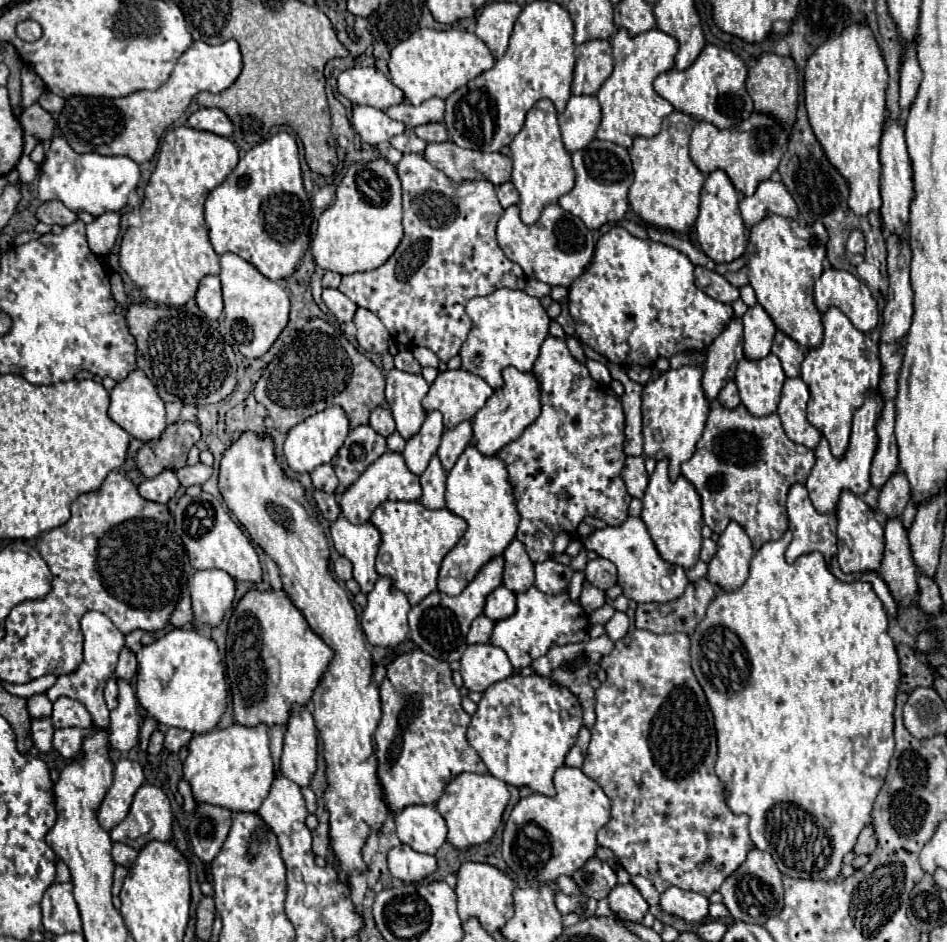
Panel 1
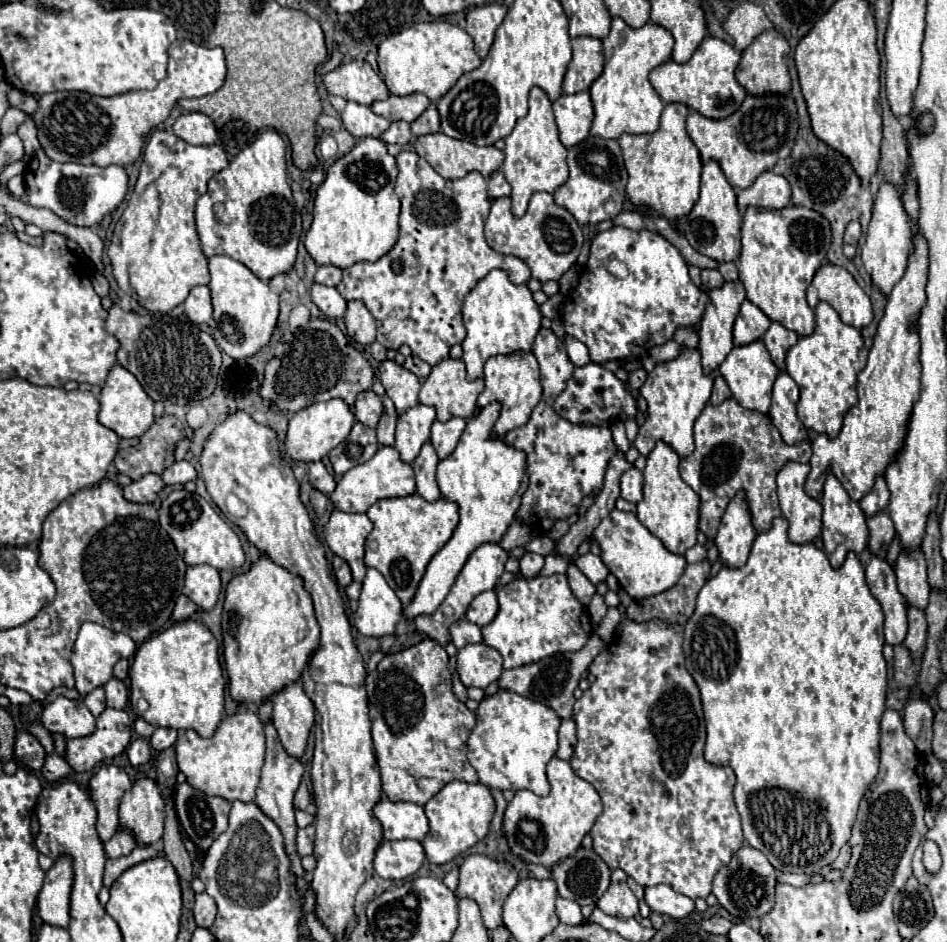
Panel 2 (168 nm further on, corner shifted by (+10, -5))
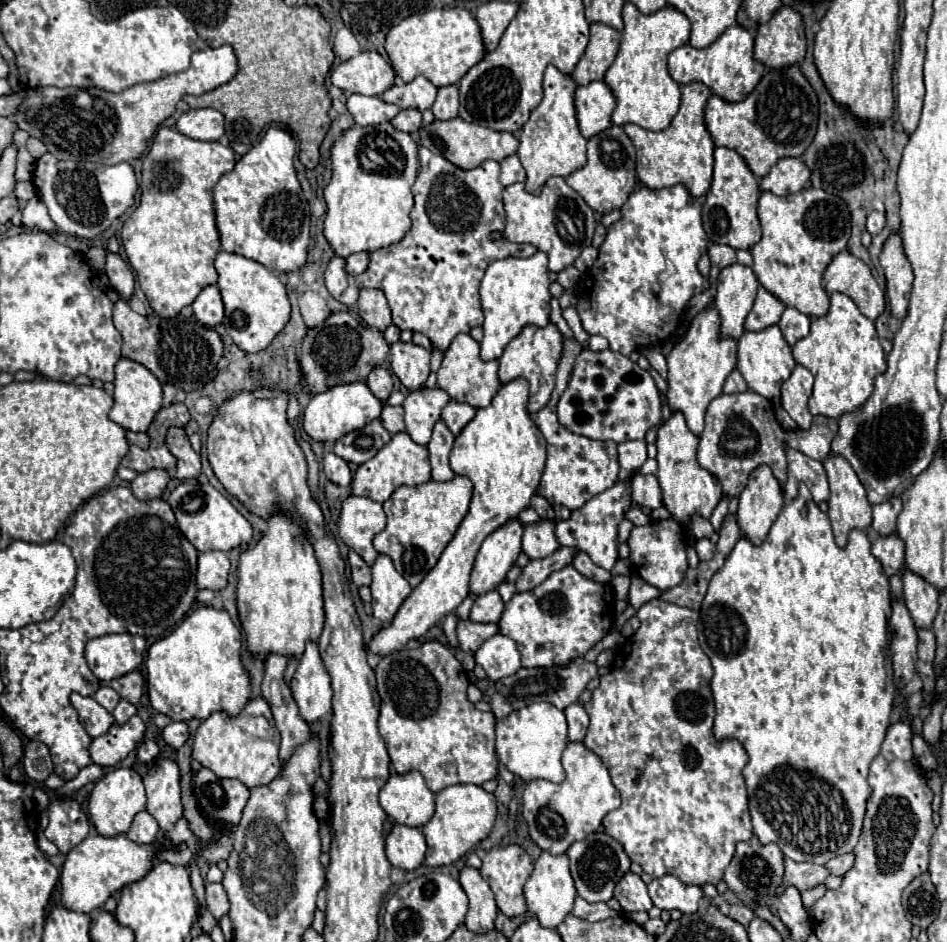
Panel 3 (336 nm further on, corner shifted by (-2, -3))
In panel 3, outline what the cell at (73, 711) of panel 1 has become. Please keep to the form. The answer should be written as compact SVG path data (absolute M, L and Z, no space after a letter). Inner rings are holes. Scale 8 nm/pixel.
M79 693L71 695L71 705L79 715L79 721L83 723L85 731L91 737L99 737L105 735L109 731L109 727L113 725L113 715L107 713L93 697L83 697Z

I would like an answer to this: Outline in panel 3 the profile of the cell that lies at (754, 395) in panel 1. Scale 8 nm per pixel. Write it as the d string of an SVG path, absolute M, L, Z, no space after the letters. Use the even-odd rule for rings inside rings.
M777 325L757 331L757 333L745 331L737 343L737 371L743 375L743 379L747 381L747 387L751 391L763 395L765 399L769 399L773 403L779 403L779 399L781 399L779 389L781 389L783 381L789 379L793 367L795 367L795 359Z

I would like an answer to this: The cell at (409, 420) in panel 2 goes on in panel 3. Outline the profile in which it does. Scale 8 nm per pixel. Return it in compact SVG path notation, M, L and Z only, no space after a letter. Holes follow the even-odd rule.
M419 389L409 393L403 409L405 409L405 425L409 437L419 443L427 445L431 439L431 431L435 423L441 419L443 407L449 403L449 395L443 389Z

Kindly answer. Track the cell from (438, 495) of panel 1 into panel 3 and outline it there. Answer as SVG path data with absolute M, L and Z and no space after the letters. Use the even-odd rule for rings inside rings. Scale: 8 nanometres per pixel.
M439 421L433 429L433 437L427 445L433 481L443 483L443 481L451 481L455 477L455 473L449 467L449 453L451 453L453 441L455 441L455 437L451 435L451 431L445 427L443 421Z

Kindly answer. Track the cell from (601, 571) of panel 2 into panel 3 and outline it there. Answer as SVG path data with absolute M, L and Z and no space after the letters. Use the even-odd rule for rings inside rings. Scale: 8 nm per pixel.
M623 481L615 483L611 489L591 497L581 509L573 511L567 521L559 521L555 527L555 535L561 546L577 547L587 553L591 561L607 571L613 569L617 561L617 525L623 519L623 513L631 505L631 487Z

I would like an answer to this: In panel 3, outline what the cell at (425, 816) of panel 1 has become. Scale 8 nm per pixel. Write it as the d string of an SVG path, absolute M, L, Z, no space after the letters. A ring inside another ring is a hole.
M417 771L391 775L379 793L379 803L395 823L407 827L423 827L435 813L435 795Z

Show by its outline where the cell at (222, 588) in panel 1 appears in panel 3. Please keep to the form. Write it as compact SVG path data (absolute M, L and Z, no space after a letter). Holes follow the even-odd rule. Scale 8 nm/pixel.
M207 551L199 553L199 567L197 567L197 587L221 591L227 585L229 575L229 559L221 551Z

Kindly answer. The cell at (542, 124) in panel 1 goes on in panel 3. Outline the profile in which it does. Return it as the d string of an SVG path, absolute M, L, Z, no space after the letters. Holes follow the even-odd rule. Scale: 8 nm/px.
M547 67L543 77L543 91L545 91L543 101L531 113L529 121L523 125L519 133L519 149L517 149L521 165L527 171L525 189L531 195L539 195L547 179L551 177L565 179L567 175L571 175L571 171L577 171L585 163L587 139L579 133L577 127L577 115L573 105L573 93L575 93L573 79L569 75L563 75L555 67Z

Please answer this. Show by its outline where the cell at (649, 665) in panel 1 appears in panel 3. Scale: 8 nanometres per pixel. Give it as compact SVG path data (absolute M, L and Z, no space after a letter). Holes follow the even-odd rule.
M653 599L637 611L637 617L641 621L641 627L633 633L633 637L627 639L627 643L623 645L623 651L617 655L611 671L601 677L601 685L593 691L591 701L587 701L583 705L589 719L591 719L591 725L587 729L583 745L589 751L595 751L595 755L599 755L599 759L603 759L603 765L607 767L615 789L621 793L621 807L615 811L609 811L605 815L603 827L605 827L607 835L611 835L615 841L619 841L623 845L627 857L631 861L639 863L643 867L643 871L649 873L651 877L663 877L667 873L667 875L679 877L687 885L697 885L697 887L703 887L707 883L717 885L723 879L725 867L731 863L731 859L735 855L735 845L739 841L749 841L753 837L753 825L751 825L749 809L747 809L747 791L745 791L745 781L741 775L743 767L747 765L747 753L739 741L717 741L713 735L713 721L715 721L715 705L713 705L713 695L711 695L713 667L711 667L707 655L701 651L699 641L697 641L695 625L697 625L699 613L685 609L685 607L677 607L673 603L665 603L661 599Z

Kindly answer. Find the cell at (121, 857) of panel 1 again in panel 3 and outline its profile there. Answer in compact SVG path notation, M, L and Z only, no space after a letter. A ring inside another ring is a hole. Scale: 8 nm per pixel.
M141 811L135 815L131 829L127 831L127 837L135 843L143 843L143 845L151 845L155 843L155 839L159 837L159 825L157 821L147 813Z

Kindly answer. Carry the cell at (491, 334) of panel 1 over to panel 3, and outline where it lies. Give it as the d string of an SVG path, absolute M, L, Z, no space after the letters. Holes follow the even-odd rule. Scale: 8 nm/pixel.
M537 251L533 257L519 259L507 257L501 261L493 261L479 287L481 309L485 315L483 321L483 341L481 341L481 359L493 361L499 359L505 345L515 339L525 325L547 327L549 311L551 311L551 293L549 293L549 277L547 277L547 255Z

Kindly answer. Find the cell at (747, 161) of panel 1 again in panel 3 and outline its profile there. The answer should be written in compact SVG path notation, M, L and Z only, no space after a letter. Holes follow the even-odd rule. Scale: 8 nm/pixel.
M799 67L767 71L745 101L727 103L713 95L705 107L705 125L713 143L737 151L757 177L765 177L783 157L801 157L815 137L817 117L817 97Z

